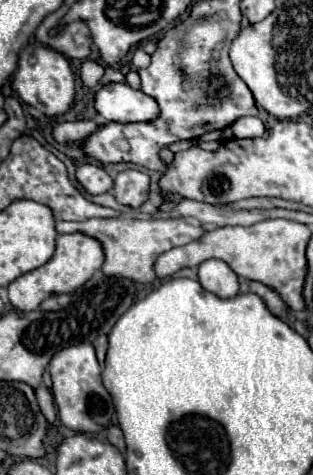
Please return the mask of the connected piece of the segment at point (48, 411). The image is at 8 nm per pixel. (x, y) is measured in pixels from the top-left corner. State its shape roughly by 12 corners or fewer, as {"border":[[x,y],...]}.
{"border":[[36,388],[40,410],[50,424],[56,420],[56,406],[50,390]]}

